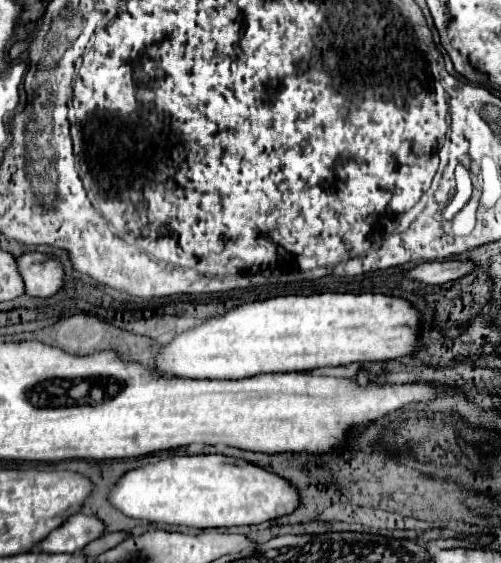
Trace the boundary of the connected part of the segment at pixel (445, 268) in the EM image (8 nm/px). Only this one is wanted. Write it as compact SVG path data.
M460 260L424 262L424 264L418 264L416 268L408 270L406 276L416 278L426 284L444 284L450 280L458 280L458 278L470 274L472 270L476 270L476 262L472 262L472 260L466 260L466 262L460 262Z

